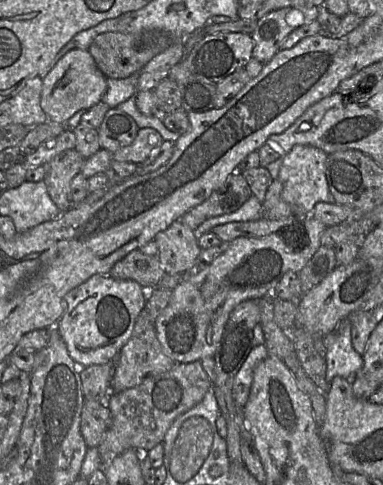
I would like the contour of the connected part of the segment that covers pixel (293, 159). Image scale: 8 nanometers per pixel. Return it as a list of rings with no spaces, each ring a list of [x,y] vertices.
[[[295,145],[281,158],[281,166],[274,180],[281,182],[283,186],[281,197],[291,206],[295,218],[302,219],[303,216],[310,215],[317,203],[335,203],[326,179],[327,156],[316,147]]]

